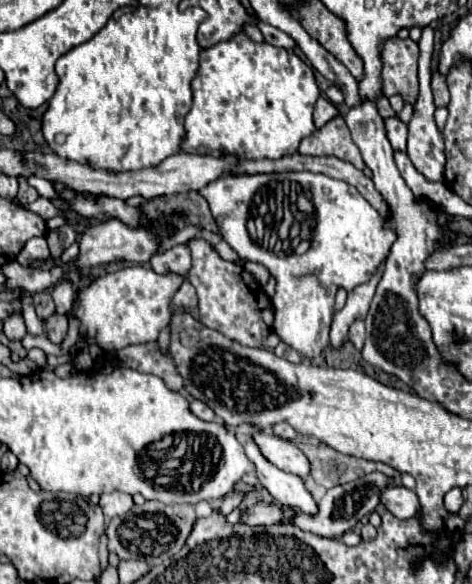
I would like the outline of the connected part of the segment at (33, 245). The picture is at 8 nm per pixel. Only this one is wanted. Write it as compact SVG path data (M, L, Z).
M30 238L20 256L18 256L18 262L24 264L24 262L30 262L30 260L36 260L36 258L48 258L50 256L50 250L48 250L48 244L46 244L46 238Z

